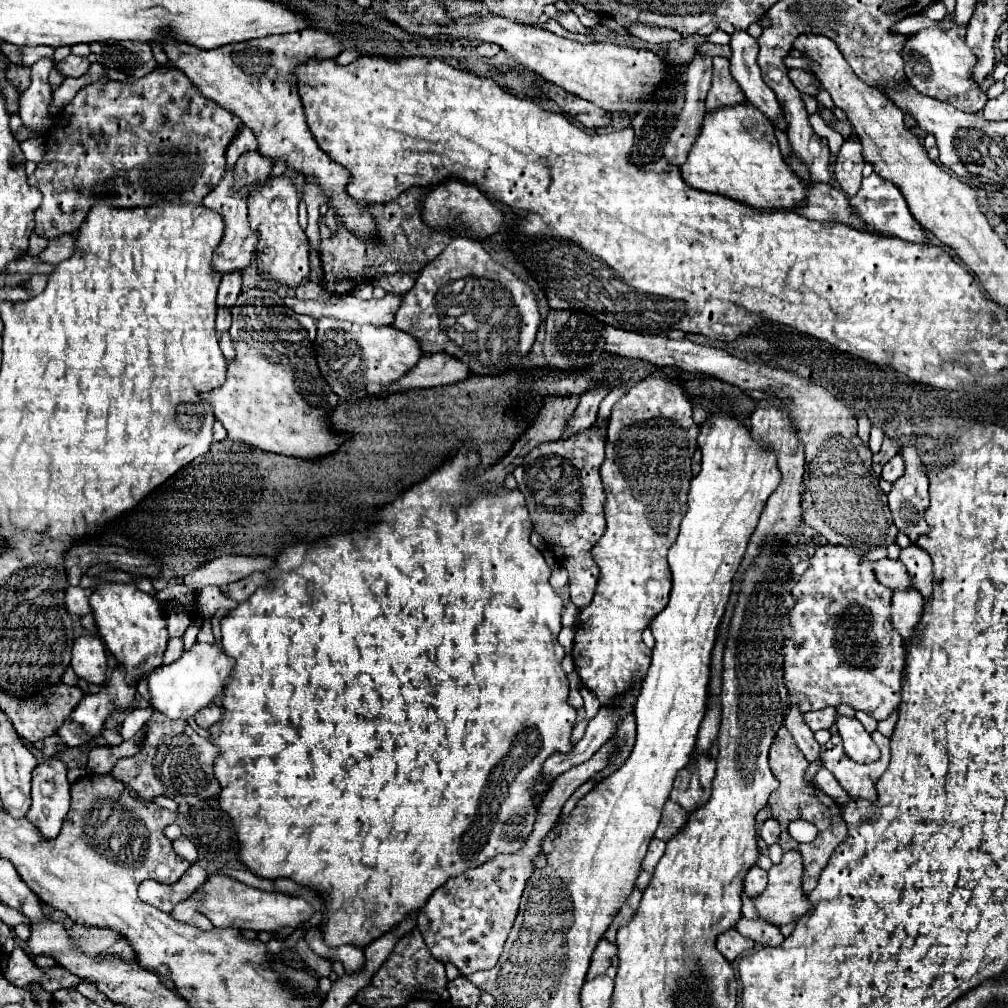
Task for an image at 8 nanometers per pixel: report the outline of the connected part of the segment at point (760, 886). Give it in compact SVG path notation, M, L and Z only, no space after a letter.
M754 866L754 868L746 874L746 878L744 878L744 892L746 892L748 898L758 896L760 892L764 892L766 884L768 884L768 874L766 874L766 870Z

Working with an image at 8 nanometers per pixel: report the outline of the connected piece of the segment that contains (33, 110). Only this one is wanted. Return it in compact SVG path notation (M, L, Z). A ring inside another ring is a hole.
M42 58L32 66L32 84L20 96L20 118L24 126L32 132L46 132L50 126L50 102L52 88L48 84L48 74L52 70L52 60Z

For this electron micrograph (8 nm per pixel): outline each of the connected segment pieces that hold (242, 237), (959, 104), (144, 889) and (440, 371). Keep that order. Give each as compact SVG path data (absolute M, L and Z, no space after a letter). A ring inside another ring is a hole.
M228 168L222 182L204 198L202 202L206 208L212 208L216 214L222 216L224 220L224 236L220 240L220 248L216 250L214 262L212 262L212 270L222 274L230 274L230 272L242 272L248 268L250 258L256 250L258 244L258 232L252 232L250 222L248 222L248 206L246 206L246 198L242 192L236 190L234 186L234 168Z
M952 22L952 28L946 32L942 32L936 26L926 28L908 38L902 56L906 64L906 78L918 92L924 92L926 96L932 96L936 100L944 100L962 112L976 114L984 108L988 96L972 80L972 68L976 64L976 56L966 46L964 36L966 36L966 28L958 26L956 22Z
M192 864L188 868L188 872L184 872L184 876L174 884L144 880L138 888L138 894L140 894L142 902L146 902L162 912L170 912L174 908L174 904L186 900L198 886L202 886L206 876L208 874L204 868L200 868L198 864Z
M428 354L416 364L404 378L390 386L392 392L412 390L412 388L434 388L444 384L454 384L456 380L468 378L468 364L462 360L452 360L444 354Z

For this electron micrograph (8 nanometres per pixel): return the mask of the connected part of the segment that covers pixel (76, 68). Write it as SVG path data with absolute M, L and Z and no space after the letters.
M70 54L66 60L58 62L58 64L56 64L56 68L58 68L58 72L60 72L62 76L80 78L82 74L86 74L86 72L88 72L90 62L88 62L88 58L82 58L82 56L72 56L72 54Z

